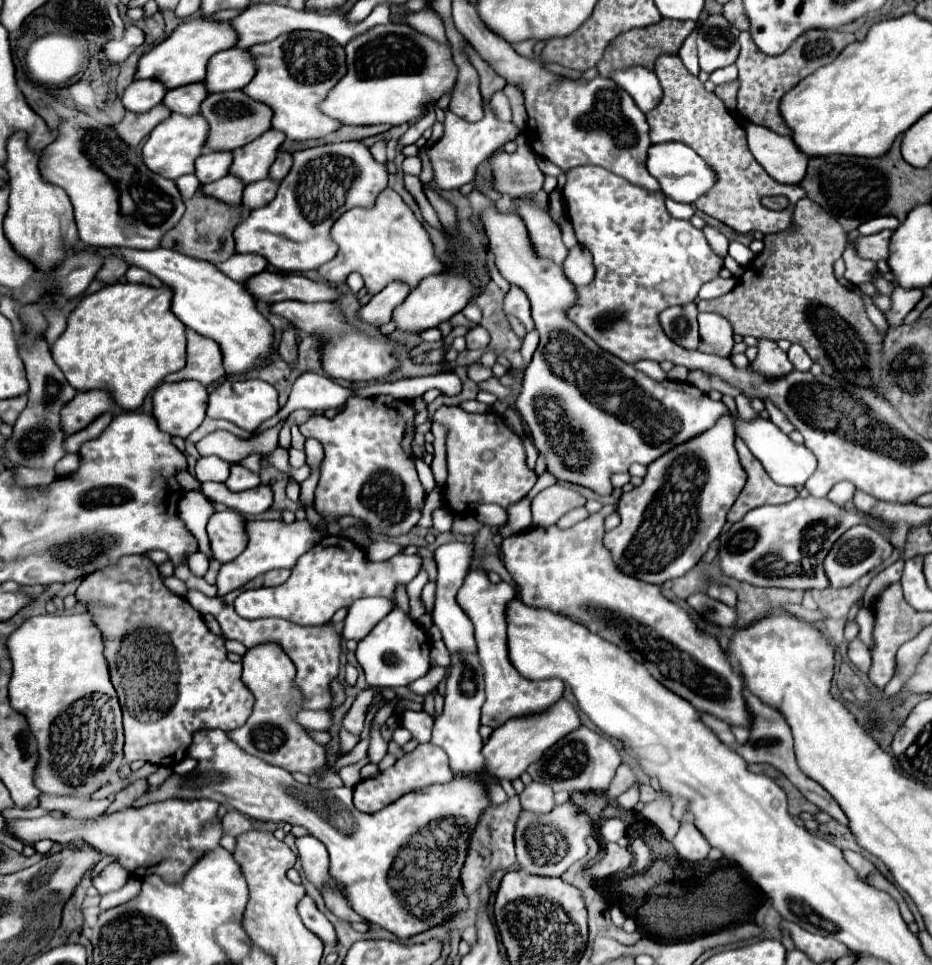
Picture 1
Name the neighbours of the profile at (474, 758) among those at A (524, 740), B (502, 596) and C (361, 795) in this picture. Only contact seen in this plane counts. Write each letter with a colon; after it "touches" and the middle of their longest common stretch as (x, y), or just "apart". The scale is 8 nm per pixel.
A: touches (483, 758)
B: touches (484, 684)
C: touches (446, 755)

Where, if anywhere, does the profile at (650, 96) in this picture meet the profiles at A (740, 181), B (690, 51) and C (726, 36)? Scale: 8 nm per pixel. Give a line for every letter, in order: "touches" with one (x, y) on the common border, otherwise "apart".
A: touches (661, 90)
B: apart
C: apart

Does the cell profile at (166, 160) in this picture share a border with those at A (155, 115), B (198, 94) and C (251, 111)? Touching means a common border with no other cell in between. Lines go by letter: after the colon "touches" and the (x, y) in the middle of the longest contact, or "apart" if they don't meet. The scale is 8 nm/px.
A: touches (159, 123)
B: touches (185, 115)
C: touches (207, 130)

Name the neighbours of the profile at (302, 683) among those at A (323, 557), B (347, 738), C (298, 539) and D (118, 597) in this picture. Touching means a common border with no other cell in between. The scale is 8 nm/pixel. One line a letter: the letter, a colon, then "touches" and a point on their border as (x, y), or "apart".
A: touches (272, 617)
B: apart
C: touches (229, 591)
D: touches (192, 606)

